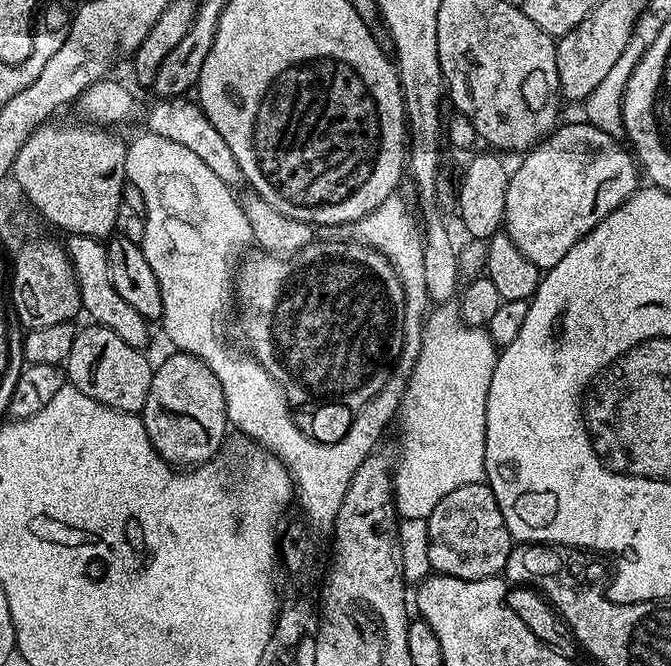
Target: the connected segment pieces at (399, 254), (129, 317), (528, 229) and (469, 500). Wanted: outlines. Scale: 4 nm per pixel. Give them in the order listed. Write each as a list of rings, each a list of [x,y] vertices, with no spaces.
[[[388,204],[376,208],[370,215],[356,220],[356,223],[352,226],[352,230],[358,234],[357,239],[359,241],[367,244],[368,247],[372,247],[383,256],[387,256],[388,260],[392,263],[392,267],[397,274],[399,274],[400,284],[403,286],[404,292],[404,319],[401,323],[402,335],[400,355],[397,356],[397,360],[390,374],[408,380],[413,374],[413,368],[417,364],[418,354],[421,352],[421,334],[423,332],[425,319],[432,306],[432,299],[426,285],[424,243],[422,241],[422,232],[419,228],[417,219],[413,213],[411,215],[408,212],[403,212],[400,208],[393,212],[391,208],[392,206]]]
[[[72,234],[66,240],[68,256],[72,260],[74,274],[78,278],[80,287],[81,309],[85,313],[89,312],[96,319],[93,321],[99,327],[114,330],[114,334],[118,334],[118,338],[122,338],[126,346],[134,346],[141,350],[147,349],[149,321],[144,320],[142,314],[134,310],[134,306],[129,306],[123,300],[122,294],[118,294],[118,290],[114,290],[114,282],[110,280],[108,273],[107,247],[103,243],[99,244],[94,237],[84,235]]]
[[[587,122],[563,124],[531,149],[517,168],[511,169],[506,190],[503,231],[508,233],[514,246],[526,254],[526,258],[530,258],[530,262],[542,270],[558,266],[558,262],[566,258],[568,251],[581,238],[590,234],[590,230],[594,230],[602,218],[618,210],[618,206],[629,200],[638,187],[638,165],[633,153],[617,137],[603,133]]]
[[[487,483],[458,486],[458,490],[446,494],[446,498],[434,506],[427,521],[433,573],[463,580],[481,580],[503,573],[514,541]]]

